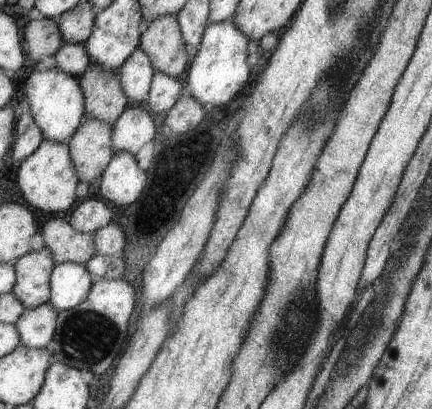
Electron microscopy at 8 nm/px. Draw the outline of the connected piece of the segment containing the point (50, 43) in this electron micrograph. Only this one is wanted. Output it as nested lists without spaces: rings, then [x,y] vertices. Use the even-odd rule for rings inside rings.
[[[44,17],[44,20],[30,21],[24,30],[26,54],[32,62],[54,56],[62,46],[61,30],[54,20]]]

